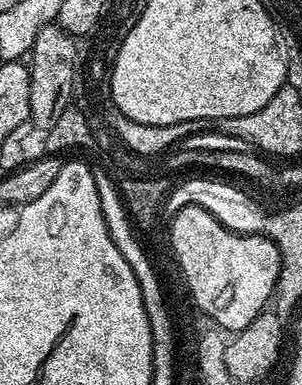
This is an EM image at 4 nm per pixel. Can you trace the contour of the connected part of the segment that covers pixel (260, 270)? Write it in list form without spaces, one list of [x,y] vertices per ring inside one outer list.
[[[188,206],[177,218],[175,246],[189,282],[193,283],[193,291],[197,293],[197,302],[201,302],[201,306],[205,306],[205,310],[209,310],[213,318],[221,318],[225,326],[247,328],[247,324],[251,324],[251,320],[255,320],[255,316],[270,305],[281,271],[281,253],[270,238],[263,234],[237,234],[222,226],[203,208]]]

